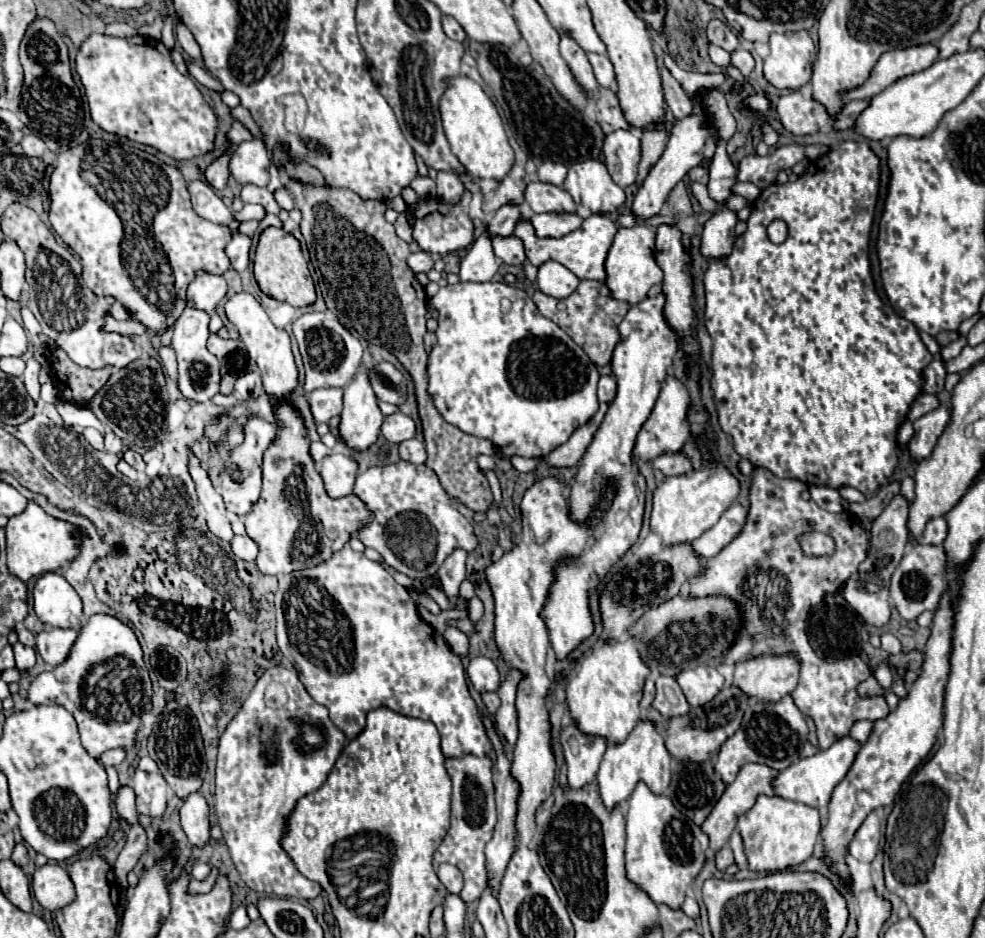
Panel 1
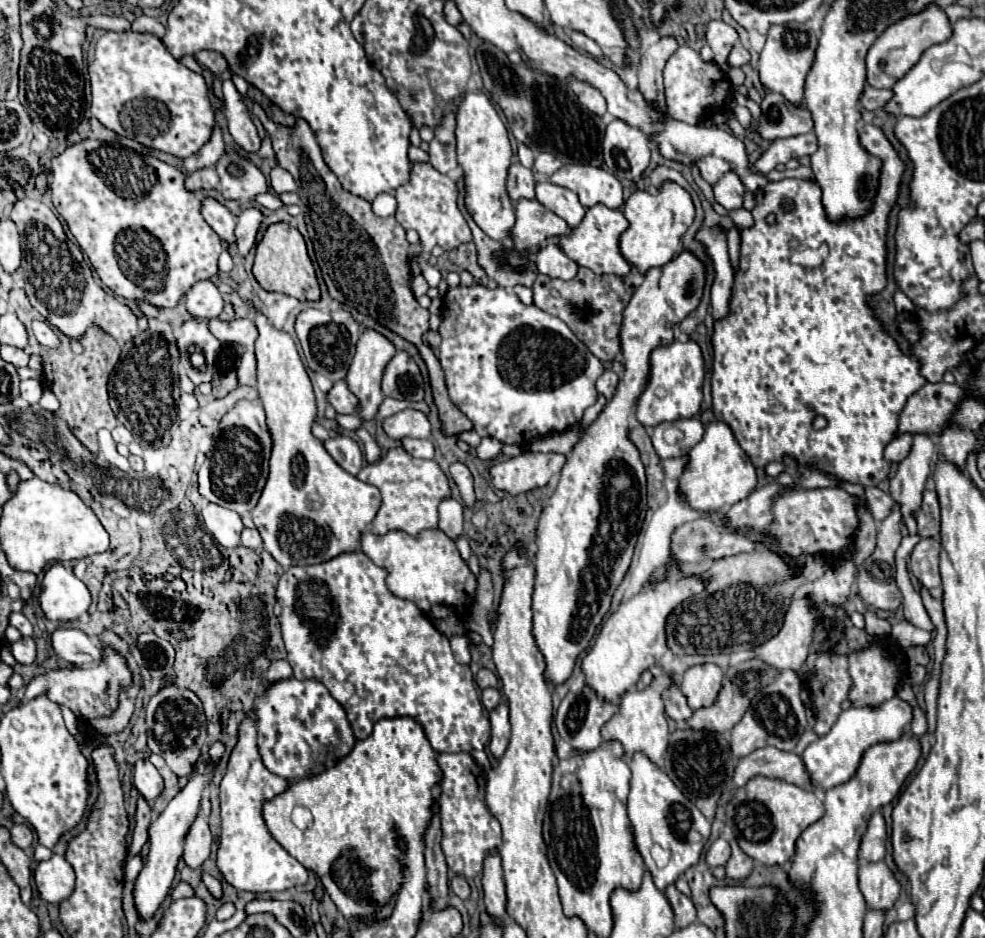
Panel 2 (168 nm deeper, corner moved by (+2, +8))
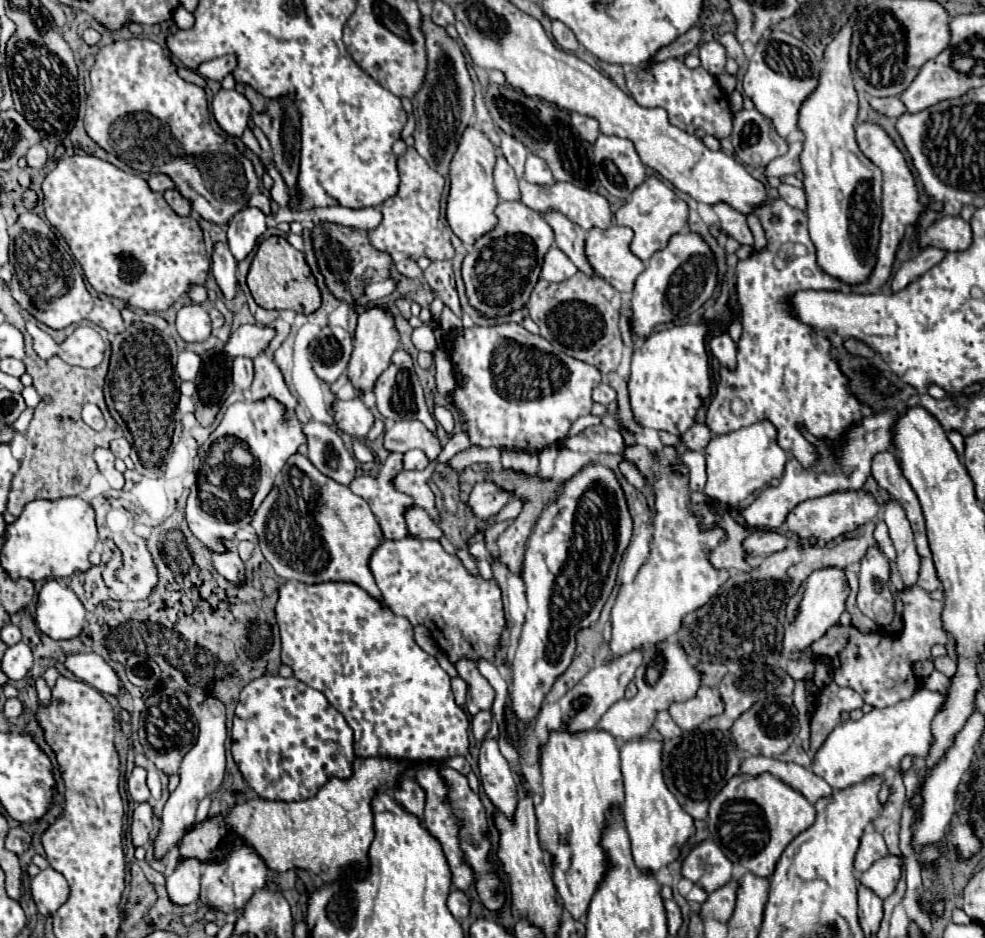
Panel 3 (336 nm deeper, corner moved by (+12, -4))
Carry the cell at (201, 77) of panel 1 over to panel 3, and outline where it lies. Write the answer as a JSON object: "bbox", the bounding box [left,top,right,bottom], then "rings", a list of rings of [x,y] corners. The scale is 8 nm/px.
{"bbox":[211,89,251,137],"rings":[[[221,89],[213,97],[211,111],[213,111],[215,121],[227,135],[241,137],[243,131],[247,129],[251,107],[249,107],[249,101],[241,93]]]}

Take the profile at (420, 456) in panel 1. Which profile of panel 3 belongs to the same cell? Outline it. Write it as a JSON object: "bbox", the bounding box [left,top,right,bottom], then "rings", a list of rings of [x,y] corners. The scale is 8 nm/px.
{"bbox":[403,449,429,471],"rings":[[[413,449],[413,451],[407,451],[407,453],[403,455],[403,467],[405,467],[407,471],[413,471],[413,469],[425,469],[427,465],[429,465],[429,461],[427,461],[427,457],[423,455],[423,451]]]}

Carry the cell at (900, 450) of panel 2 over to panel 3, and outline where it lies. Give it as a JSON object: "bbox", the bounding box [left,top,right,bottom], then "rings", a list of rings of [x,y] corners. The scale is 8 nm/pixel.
{"bbox":[871,451,931,557],"rings":[[[885,451],[885,453],[875,455],[871,473],[873,473],[875,481],[879,483],[879,487],[885,487],[889,491],[889,495],[893,495],[903,505],[903,509],[907,513],[907,519],[909,519],[909,523],[913,527],[913,533],[915,533],[917,553],[921,557],[931,557],[931,551],[929,551],[929,545],[927,545],[927,535],[925,535],[925,519],[923,519],[919,499],[917,499],[913,487],[907,483],[895,453]]]}

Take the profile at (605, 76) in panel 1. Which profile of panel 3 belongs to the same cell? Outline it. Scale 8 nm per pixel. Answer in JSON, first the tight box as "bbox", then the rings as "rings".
{"bbox":[553,21,579,51],"rings":[[[553,21],[553,37],[559,43],[559,47],[565,51],[577,51],[579,49],[579,43],[577,43],[573,31],[567,29],[561,21]]]}

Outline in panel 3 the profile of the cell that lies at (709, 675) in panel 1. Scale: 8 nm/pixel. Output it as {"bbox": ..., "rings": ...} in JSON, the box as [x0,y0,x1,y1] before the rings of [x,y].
{"bbox":[669,685,723,729],"rings":[[[701,685],[697,689],[697,695],[683,701],[683,703],[673,703],[669,707],[669,713],[673,717],[673,721],[683,729],[695,729],[697,725],[701,725],[703,721],[721,715],[723,713],[723,703],[719,697],[719,691],[715,693],[715,689]]]}

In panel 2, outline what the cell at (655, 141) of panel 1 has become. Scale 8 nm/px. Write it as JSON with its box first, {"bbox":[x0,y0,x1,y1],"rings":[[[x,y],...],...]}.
{"bbox":[639,31,679,111],"rings":[[[655,31],[641,35],[641,63],[639,63],[639,89],[655,105],[655,109],[665,111],[663,93],[663,67],[667,59],[677,51],[679,43],[675,37],[661,37]]]}

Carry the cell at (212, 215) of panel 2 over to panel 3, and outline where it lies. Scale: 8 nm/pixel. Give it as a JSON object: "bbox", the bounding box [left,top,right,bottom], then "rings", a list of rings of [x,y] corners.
{"bbox":[211,241,237,299],"rings":[[[217,241],[213,245],[213,263],[211,271],[217,279],[217,285],[221,287],[225,299],[235,297],[235,287],[237,287],[237,261],[229,251],[229,245],[225,241]]]}

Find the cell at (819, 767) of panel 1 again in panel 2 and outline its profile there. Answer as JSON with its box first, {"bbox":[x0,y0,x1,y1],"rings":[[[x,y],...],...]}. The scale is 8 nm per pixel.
{"bbox":[801,695,913,791],"rings":[[[897,695],[879,705],[851,707],[843,711],[837,723],[833,725],[833,729],[825,737],[819,737],[815,743],[811,743],[801,755],[807,771],[813,777],[813,785],[827,791],[835,785],[847,783],[855,775],[861,757],[869,747],[877,743],[889,743],[901,739],[909,731],[911,723],[913,723],[913,707]]]}

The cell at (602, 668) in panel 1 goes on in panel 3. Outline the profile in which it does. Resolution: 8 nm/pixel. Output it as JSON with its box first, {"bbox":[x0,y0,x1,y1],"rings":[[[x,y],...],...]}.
{"bbox":[607,447,729,659],"rings":[[[663,447],[659,451],[659,463],[657,465],[659,465],[659,479],[653,483],[655,495],[657,495],[657,501],[655,501],[657,513],[653,517],[655,535],[651,541],[651,555],[649,555],[649,561],[639,569],[635,581],[631,585],[621,585],[621,589],[617,593],[617,599],[615,599],[615,605],[611,611],[611,629],[613,631],[611,631],[611,637],[607,641],[607,647],[609,647],[609,653],[613,659],[623,657],[623,655],[637,651],[637,649],[645,649],[649,645],[657,645],[665,637],[677,633],[681,619],[687,613],[699,609],[703,603],[707,603],[711,599],[711,595],[715,595],[715,591],[729,577],[727,571],[715,569],[705,557],[707,549],[717,547],[717,543],[721,539],[725,539],[725,531],[723,529],[703,531],[703,529],[699,529],[699,519],[689,513],[689,509],[687,509],[687,503],[689,503],[687,467],[681,465],[681,457],[675,455],[673,447]]]}

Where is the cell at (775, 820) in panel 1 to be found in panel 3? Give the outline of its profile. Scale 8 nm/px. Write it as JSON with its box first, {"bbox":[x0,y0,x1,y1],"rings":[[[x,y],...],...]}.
{"bbox":[707,775,815,877],"rings":[[[735,775],[711,801],[707,823],[711,835],[731,863],[745,867],[757,877],[771,877],[789,841],[815,823],[815,807],[773,775]]]}

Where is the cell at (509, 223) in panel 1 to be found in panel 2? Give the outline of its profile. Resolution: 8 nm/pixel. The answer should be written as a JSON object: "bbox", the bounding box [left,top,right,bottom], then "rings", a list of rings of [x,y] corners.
{"bbox":[507,161,535,201],"rings":[[[513,161],[509,167],[509,179],[507,179],[507,191],[511,201],[517,199],[535,199],[535,175],[531,169],[523,167],[519,161]]]}

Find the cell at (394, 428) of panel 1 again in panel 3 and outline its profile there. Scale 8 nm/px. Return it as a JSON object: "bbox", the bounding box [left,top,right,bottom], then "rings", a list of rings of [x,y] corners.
{"bbox":[383,421,441,461],"rings":[[[397,421],[387,427],[383,445],[387,451],[405,453],[409,449],[421,449],[429,461],[435,461],[441,453],[439,439],[419,421]]]}

